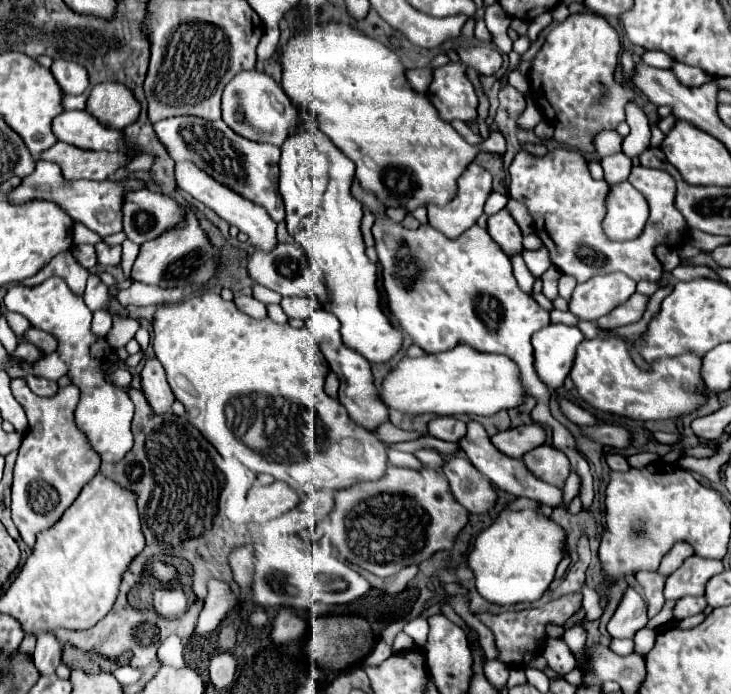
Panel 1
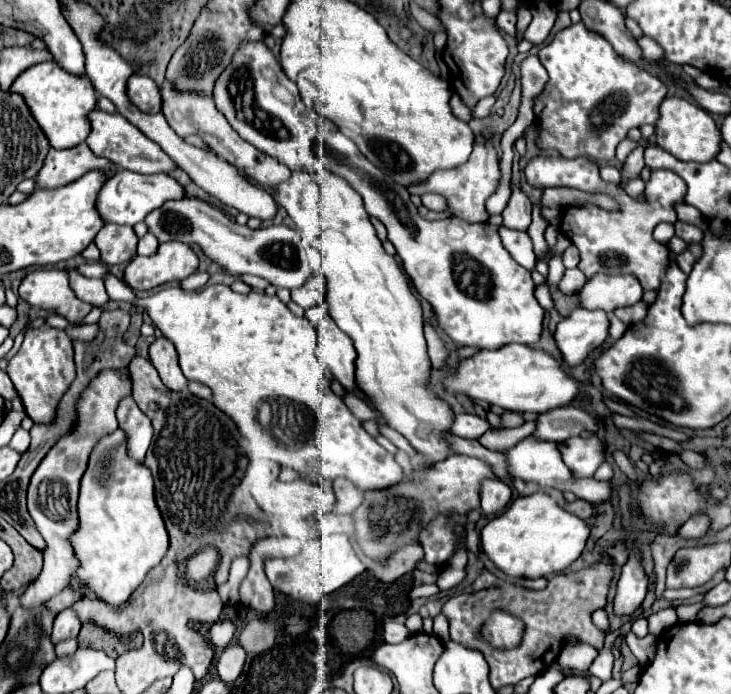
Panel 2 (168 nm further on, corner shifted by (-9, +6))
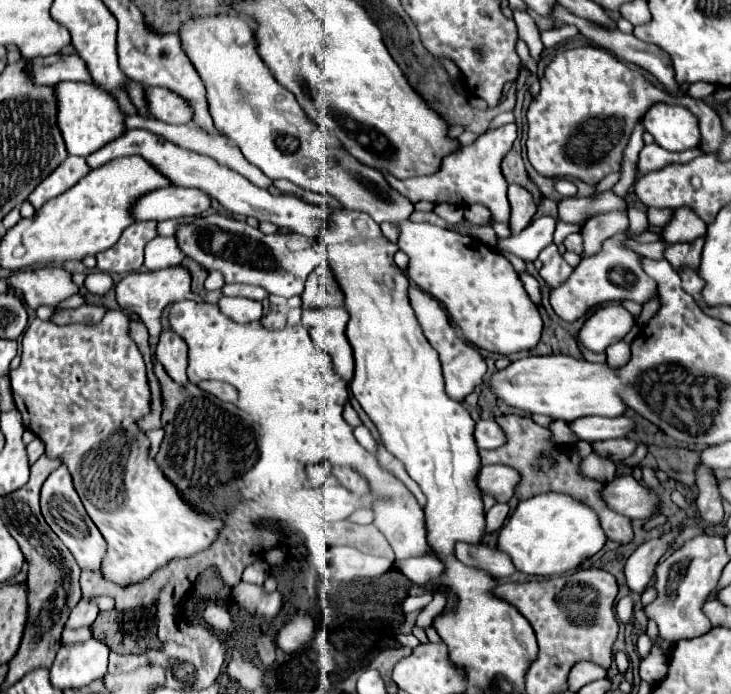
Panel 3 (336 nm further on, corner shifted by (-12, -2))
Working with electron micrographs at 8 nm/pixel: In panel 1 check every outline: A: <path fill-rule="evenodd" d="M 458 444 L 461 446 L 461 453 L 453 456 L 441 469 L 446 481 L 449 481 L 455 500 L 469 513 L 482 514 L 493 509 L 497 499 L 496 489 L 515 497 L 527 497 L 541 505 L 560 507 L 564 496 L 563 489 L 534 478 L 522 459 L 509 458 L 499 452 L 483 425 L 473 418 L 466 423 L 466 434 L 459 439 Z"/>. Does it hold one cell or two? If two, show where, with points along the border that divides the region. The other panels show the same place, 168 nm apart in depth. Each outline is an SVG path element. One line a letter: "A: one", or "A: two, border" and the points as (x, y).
A: two, border (460, 453), (466, 457), (495, 489)

